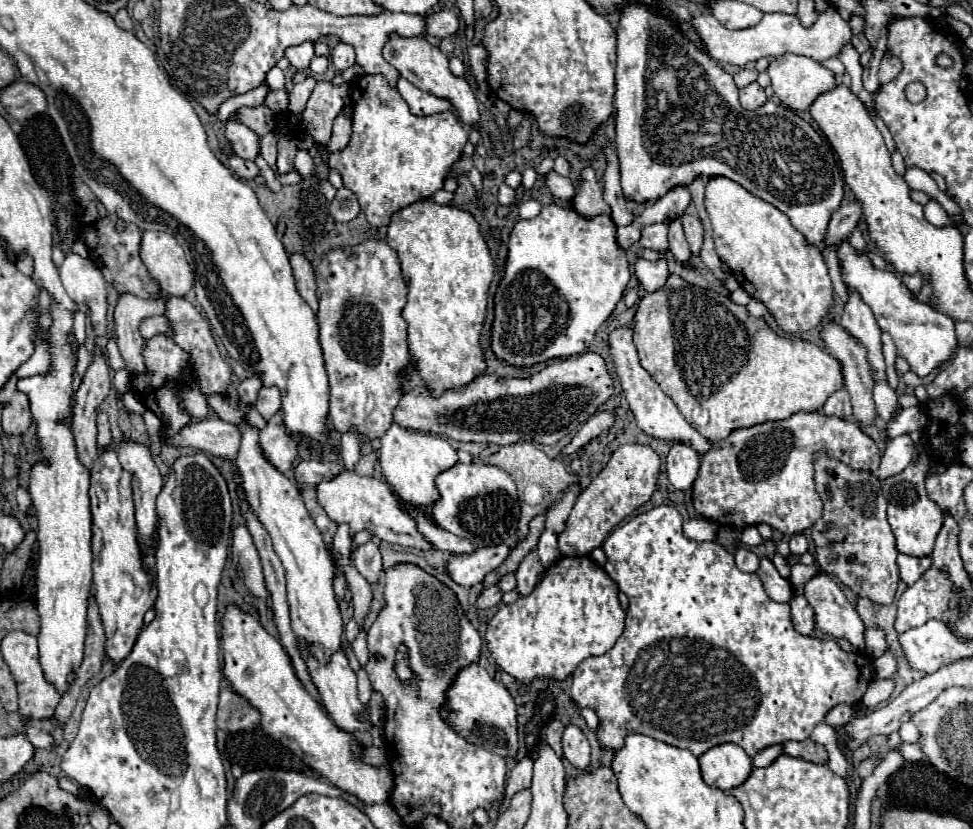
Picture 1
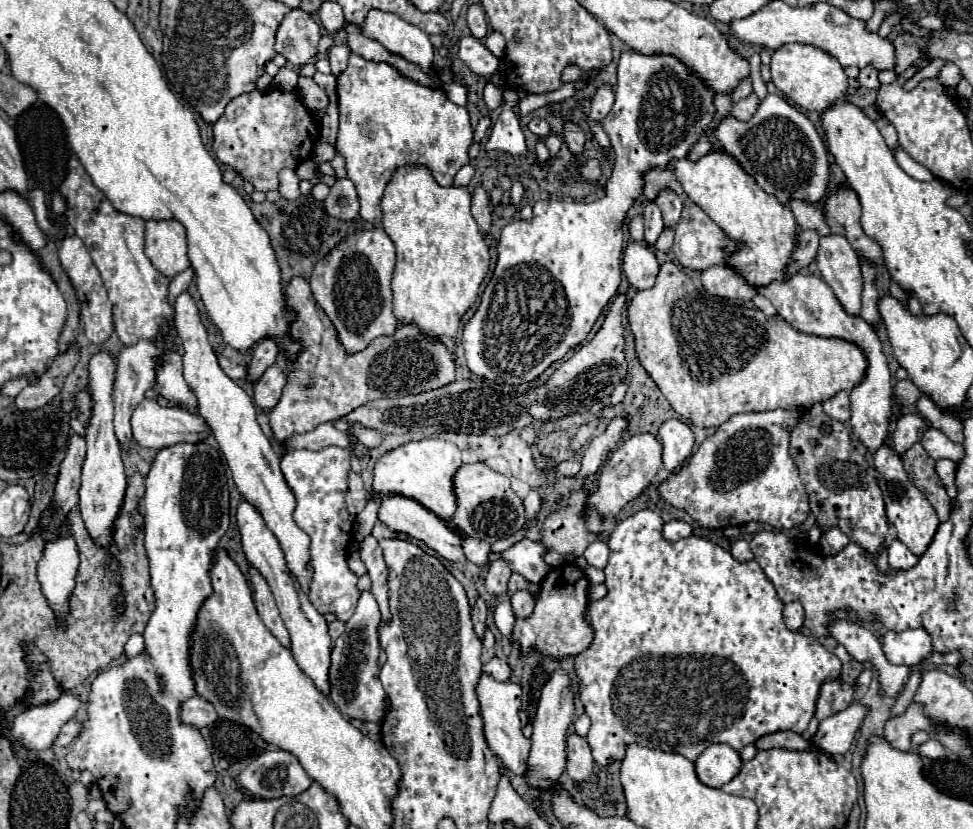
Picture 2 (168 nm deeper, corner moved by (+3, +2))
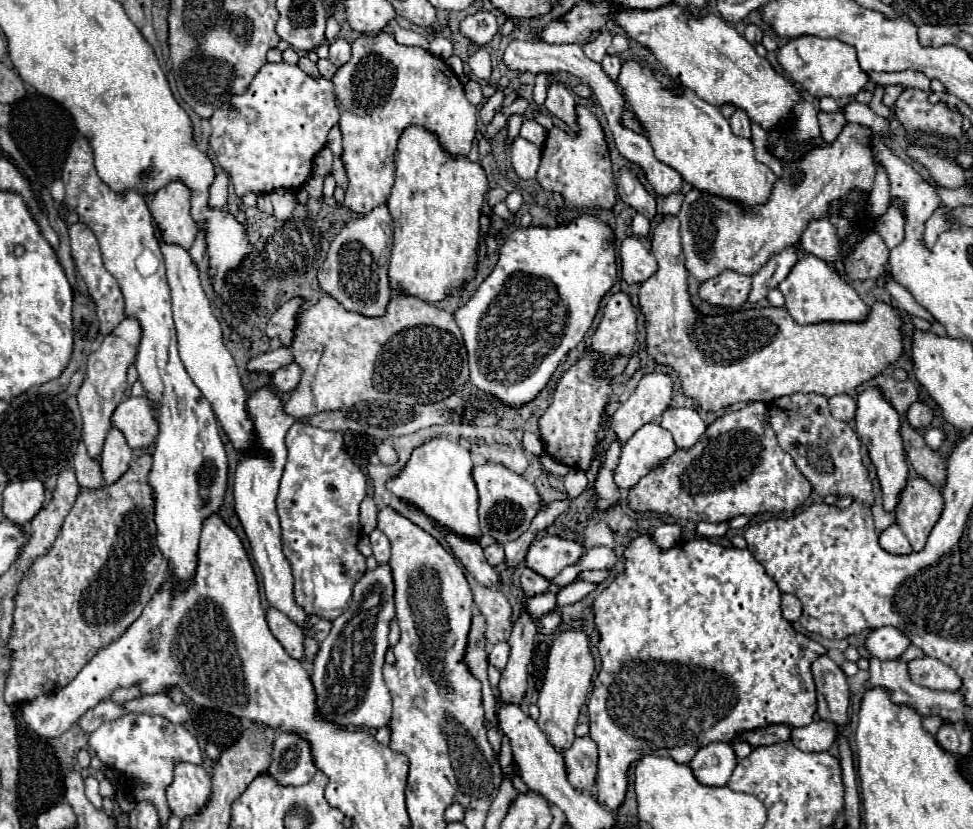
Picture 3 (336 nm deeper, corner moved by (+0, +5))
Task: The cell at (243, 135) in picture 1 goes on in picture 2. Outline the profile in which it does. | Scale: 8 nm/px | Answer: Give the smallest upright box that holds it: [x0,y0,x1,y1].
[212,89,320,191]

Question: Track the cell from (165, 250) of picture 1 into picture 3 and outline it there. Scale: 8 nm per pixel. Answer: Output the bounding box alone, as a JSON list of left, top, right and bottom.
[149,182,197,250]

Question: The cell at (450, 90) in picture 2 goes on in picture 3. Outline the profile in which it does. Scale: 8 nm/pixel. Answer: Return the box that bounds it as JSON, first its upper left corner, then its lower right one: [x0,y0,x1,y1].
[463,80,483,104]

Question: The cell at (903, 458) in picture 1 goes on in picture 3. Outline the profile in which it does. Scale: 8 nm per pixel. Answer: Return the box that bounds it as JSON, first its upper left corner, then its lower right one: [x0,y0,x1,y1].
[907,402,933,430]

